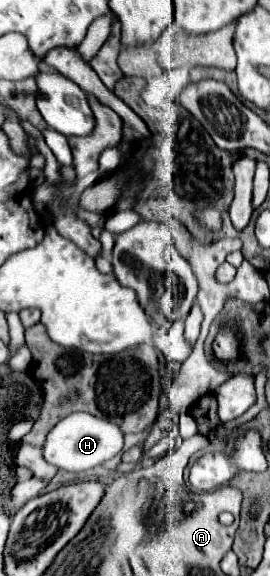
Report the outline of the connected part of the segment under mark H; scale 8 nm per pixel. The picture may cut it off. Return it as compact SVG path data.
M72 412L66 418L62 418L48 434L44 460L48 464L54 464L60 470L68 472L82 472L94 466L104 464L106 460L112 460L124 446L124 436L116 424L106 424L106 420L90 416L86 412Z

